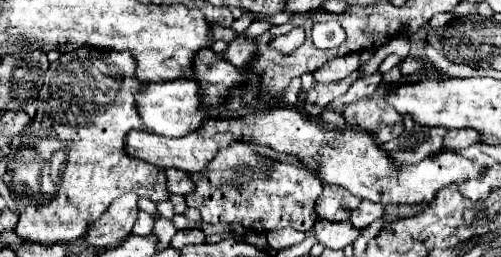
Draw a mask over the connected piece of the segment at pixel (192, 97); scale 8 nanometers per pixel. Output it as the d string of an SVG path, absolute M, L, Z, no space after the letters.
M161 82L161 84L147 84L137 94L137 104L141 110L141 118L147 124L147 128L161 136L185 136L201 126L205 118L209 118L207 110L201 106L201 100L197 96L199 84L197 82Z

